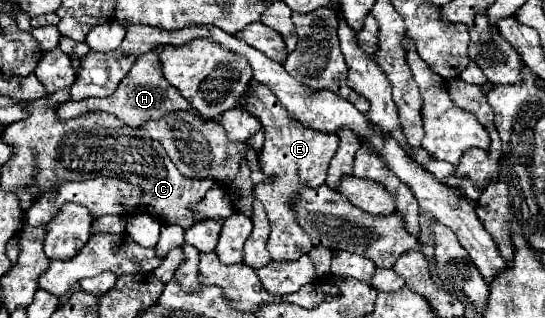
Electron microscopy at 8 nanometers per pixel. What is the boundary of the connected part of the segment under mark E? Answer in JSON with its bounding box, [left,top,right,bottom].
[246,83,338,261]

